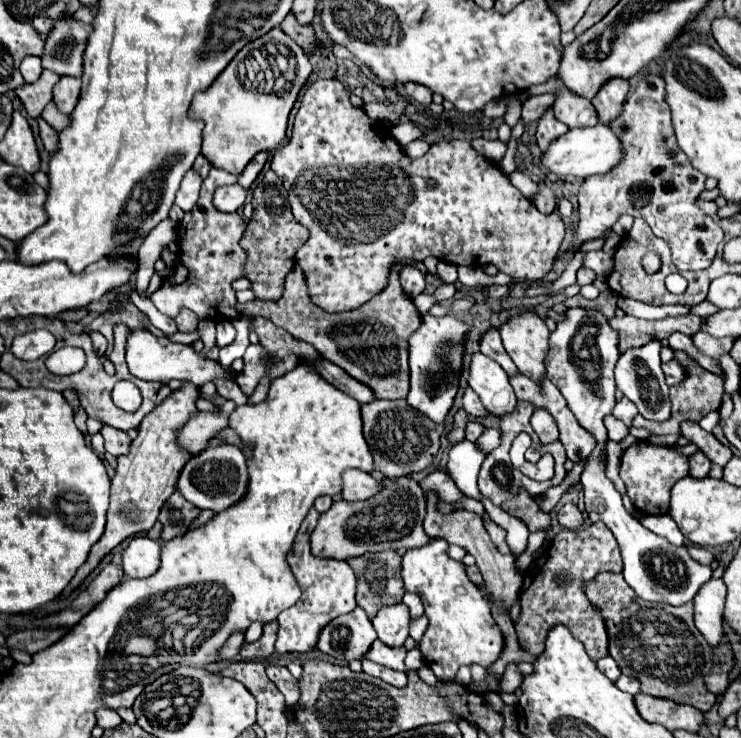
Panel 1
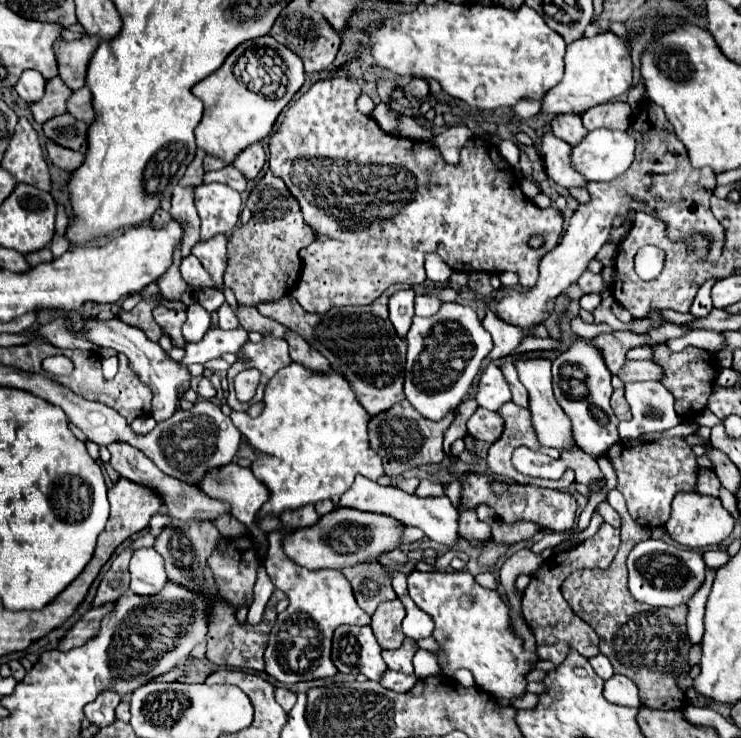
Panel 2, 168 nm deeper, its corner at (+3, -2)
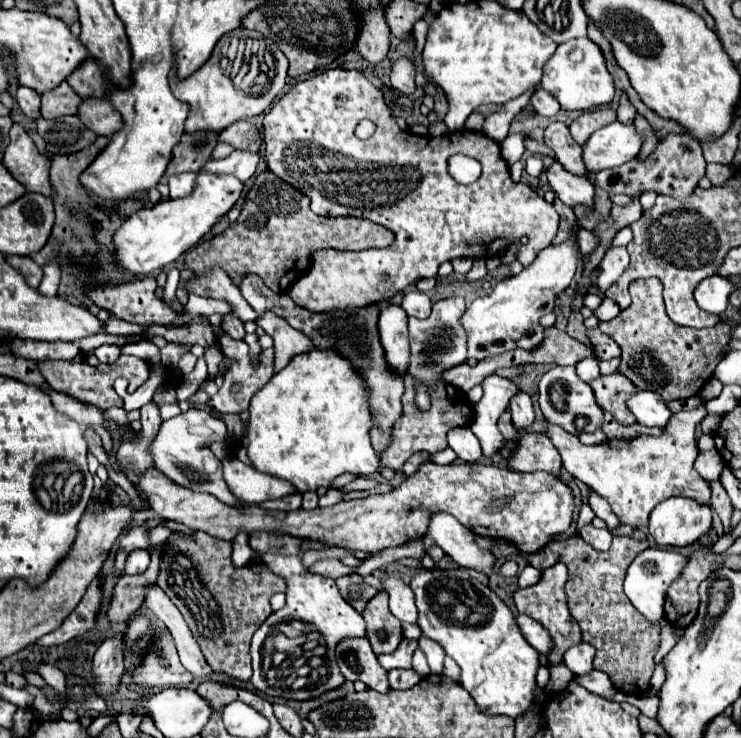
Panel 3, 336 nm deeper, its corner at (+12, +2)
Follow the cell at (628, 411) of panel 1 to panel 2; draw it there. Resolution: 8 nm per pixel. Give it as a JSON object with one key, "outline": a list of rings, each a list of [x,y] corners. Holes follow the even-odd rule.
{"outline":[[[617,388],[613,390],[613,396],[611,396],[611,408],[615,412],[615,416],[619,420],[629,420],[629,404],[623,396],[623,388]]]}

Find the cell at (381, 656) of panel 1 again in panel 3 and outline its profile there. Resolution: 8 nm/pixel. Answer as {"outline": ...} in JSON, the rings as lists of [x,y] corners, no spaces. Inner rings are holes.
{"outline":[[[404,638],[400,642],[400,646],[392,652],[392,654],[380,654],[378,656],[378,662],[382,668],[386,670],[392,670],[392,668],[410,668],[410,660],[412,660],[412,652],[416,650],[416,640],[408,640]]]}

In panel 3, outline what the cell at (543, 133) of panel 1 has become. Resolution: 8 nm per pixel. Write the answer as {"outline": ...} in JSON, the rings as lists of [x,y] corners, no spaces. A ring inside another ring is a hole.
{"outline":[[[554,160],[546,168],[546,178],[548,178],[548,184],[552,186],[552,190],[556,192],[556,196],[566,206],[570,206],[570,208],[574,208],[576,204],[592,206],[594,184],[590,182],[588,176],[576,176],[572,172],[568,172],[558,160]]]}

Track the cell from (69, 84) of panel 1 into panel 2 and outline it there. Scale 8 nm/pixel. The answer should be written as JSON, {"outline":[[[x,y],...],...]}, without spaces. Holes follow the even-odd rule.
{"outline":[[[89,88],[75,90],[73,96],[69,98],[67,106],[69,106],[69,112],[71,112],[77,120],[83,120],[83,122],[87,122],[87,124],[93,124],[93,120],[95,120],[95,110],[93,110],[93,104],[91,104]]]}

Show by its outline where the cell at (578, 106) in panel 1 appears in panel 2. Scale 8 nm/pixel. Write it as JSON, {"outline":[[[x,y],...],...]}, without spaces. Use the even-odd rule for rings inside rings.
{"outline":[[[559,114],[559,116],[555,116],[555,120],[553,120],[553,134],[557,138],[565,140],[569,146],[579,144],[587,136],[579,114]]]}

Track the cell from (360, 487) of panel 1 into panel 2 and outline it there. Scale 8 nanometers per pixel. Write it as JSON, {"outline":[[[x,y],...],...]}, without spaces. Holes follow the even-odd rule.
{"outline":[[[357,476],[353,486],[341,496],[339,506],[341,508],[357,508],[357,510],[365,510],[365,512],[377,512],[377,514],[397,518],[397,522],[401,522],[405,526],[417,526],[425,532],[425,536],[429,540],[445,544],[449,548],[455,548],[461,538],[459,536],[459,510],[451,504],[451,500],[447,496],[421,498],[415,494],[407,494],[395,486],[379,486],[377,482]]]}

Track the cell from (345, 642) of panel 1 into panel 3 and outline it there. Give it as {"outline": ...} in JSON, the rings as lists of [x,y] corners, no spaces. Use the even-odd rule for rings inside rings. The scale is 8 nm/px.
{"outline":[[[342,638],[336,646],[336,664],[342,676],[350,682],[362,680],[378,692],[390,690],[386,670],[378,664],[368,638]]]}

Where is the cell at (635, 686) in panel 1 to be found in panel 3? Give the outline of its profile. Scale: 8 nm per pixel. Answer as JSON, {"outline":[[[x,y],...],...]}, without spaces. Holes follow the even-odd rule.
{"outline":[[[592,670],[590,674],[584,674],[584,676],[578,676],[578,682],[590,690],[592,694],[598,694],[598,696],[604,696],[608,700],[612,700],[616,696],[616,688],[610,680],[610,676],[606,676],[604,672],[598,672],[598,670]]]}

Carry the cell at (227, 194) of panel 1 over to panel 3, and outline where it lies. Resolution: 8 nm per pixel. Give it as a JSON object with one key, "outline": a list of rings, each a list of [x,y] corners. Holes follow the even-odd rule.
{"outline":[[[188,172],[188,174],[176,174],[170,178],[168,186],[170,186],[170,198],[186,198],[192,194],[194,186],[196,186],[196,172]]]}

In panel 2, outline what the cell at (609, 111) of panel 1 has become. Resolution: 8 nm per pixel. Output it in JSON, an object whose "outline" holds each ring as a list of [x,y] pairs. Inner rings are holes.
{"outline":[[[607,102],[599,104],[585,114],[581,114],[583,126],[591,132],[597,128],[609,130],[627,130],[631,124],[631,108],[627,102]]]}

